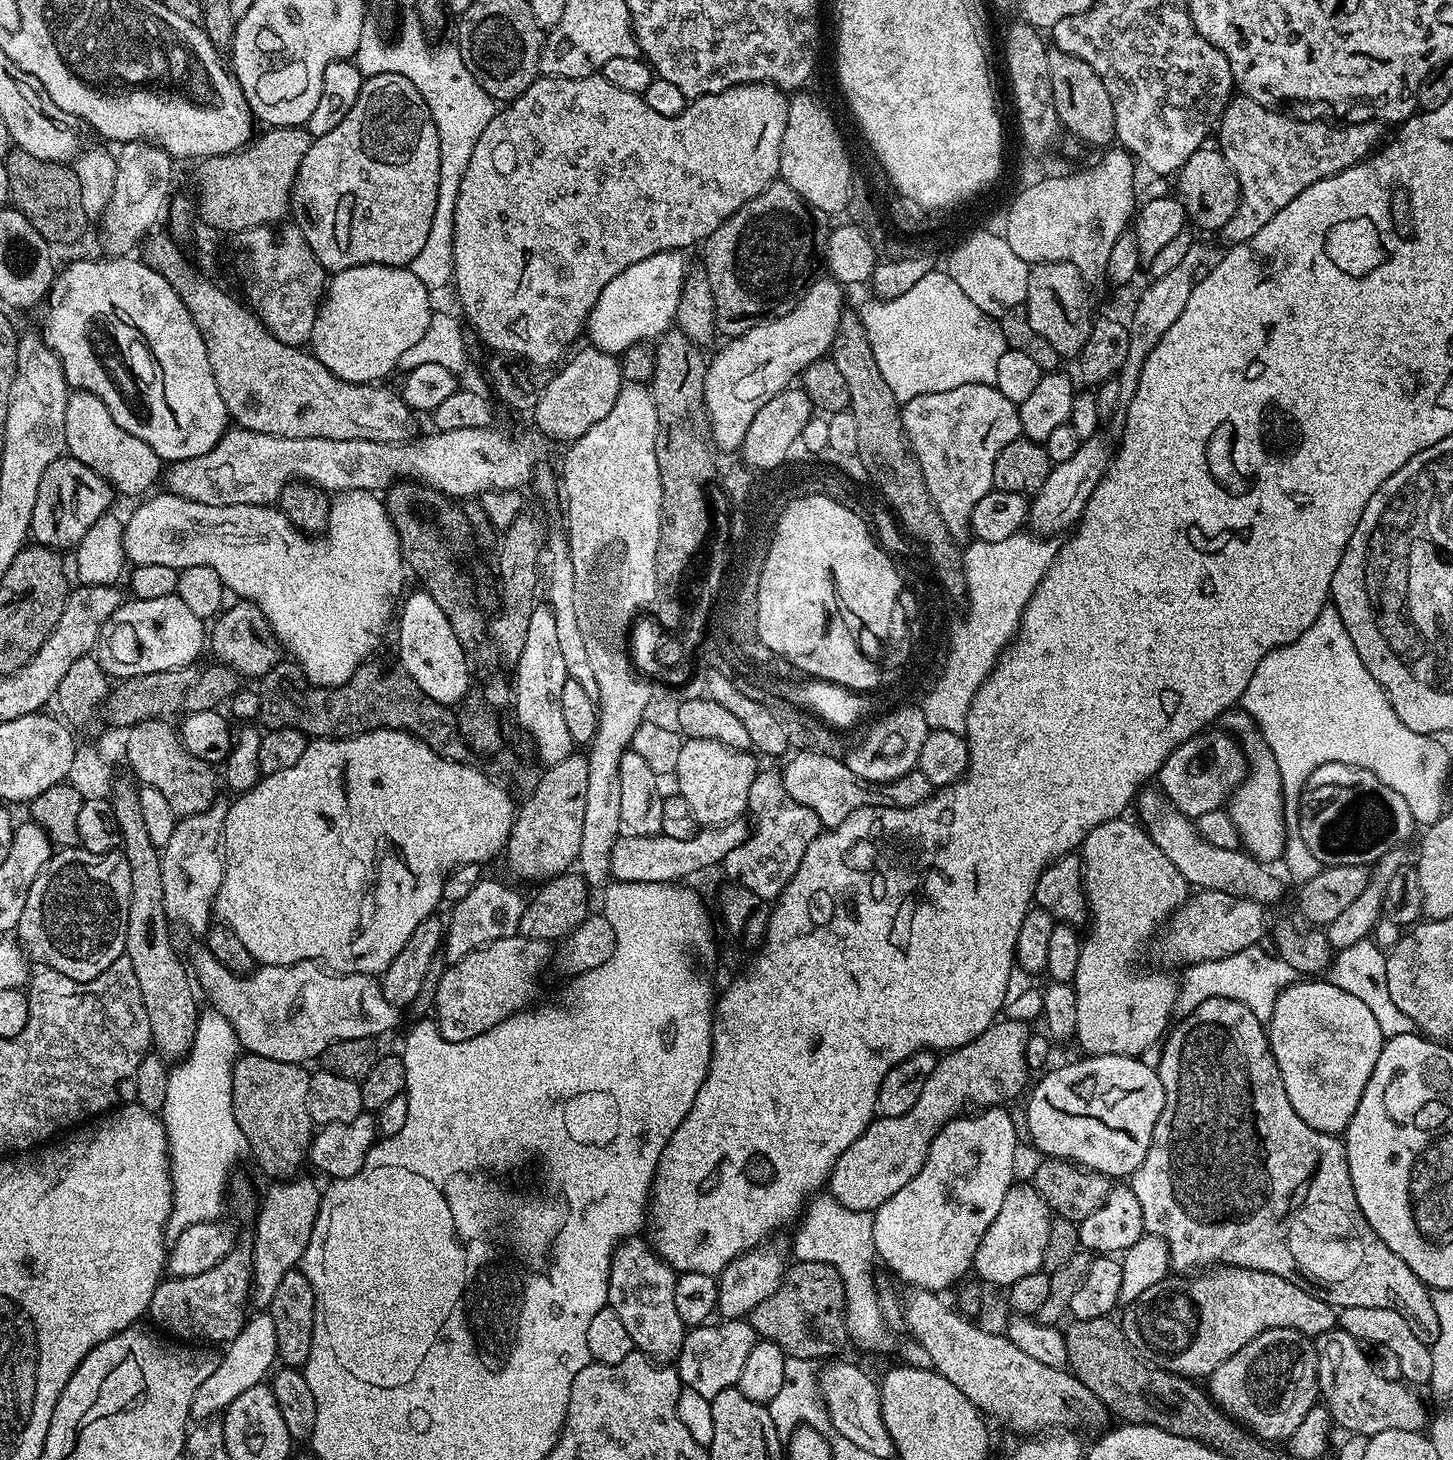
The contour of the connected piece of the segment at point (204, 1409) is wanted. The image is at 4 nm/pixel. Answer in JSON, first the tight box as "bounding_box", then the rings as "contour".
{"bounding_box":[192,1310,278,1421],"contour":[[[264,1310],[257,1311],[254,1315],[257,1316],[249,1315],[245,1319],[243,1330],[231,1340],[229,1348],[232,1349],[221,1355],[218,1370],[214,1370],[214,1374],[210,1374],[210,1378],[198,1386],[192,1403],[193,1421],[219,1417],[228,1409],[230,1402],[238,1398],[238,1394],[250,1390],[250,1386],[265,1383],[266,1377],[273,1371],[278,1360],[278,1334],[274,1334],[274,1318]]]}

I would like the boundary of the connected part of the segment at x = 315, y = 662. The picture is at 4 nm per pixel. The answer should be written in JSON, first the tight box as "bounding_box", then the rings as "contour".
{"bounding_box":[124,490,406,688],"contour":[[[350,490],[339,493],[331,501],[328,510],[328,527],[323,533],[313,538],[300,529],[295,528],[288,520],[287,514],[281,512],[279,507],[266,504],[243,504],[242,506],[206,506],[202,502],[184,500],[181,496],[173,496],[171,492],[161,491],[161,496],[149,495],[145,504],[140,504],[132,512],[132,517],[124,524],[124,554],[129,565],[135,566],[170,566],[177,570],[189,568],[190,566],[210,566],[215,570],[218,578],[222,578],[225,589],[233,596],[249,600],[252,604],[262,610],[262,614],[270,622],[272,632],[285,649],[292,651],[291,659],[300,665],[304,671],[304,677],[317,688],[333,688],[339,684],[346,683],[361,664],[369,659],[368,656],[380,644],[388,623],[393,623],[394,613],[398,608],[398,601],[401,599],[404,588],[404,572],[406,576],[406,565],[403,556],[400,555],[400,539],[394,530],[392,520],[388,517],[387,503],[377,493],[366,490]]]}

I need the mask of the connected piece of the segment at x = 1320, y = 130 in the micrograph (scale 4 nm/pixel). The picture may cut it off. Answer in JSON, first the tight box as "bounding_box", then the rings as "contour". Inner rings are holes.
{"bounding_box":[1218,95,1381,245],"contour":[[[1237,95],[1228,101],[1218,121],[1218,147],[1226,162],[1230,162],[1240,187],[1238,210],[1222,230],[1229,245],[1254,238],[1254,234],[1258,234],[1282,206],[1294,202],[1306,186],[1314,186],[1314,182],[1330,178],[1359,160],[1365,160],[1381,143],[1381,125],[1375,120],[1367,120],[1365,124],[1348,122],[1345,128],[1335,128],[1316,120],[1295,120],[1274,109],[1254,102],[1249,96]]]}

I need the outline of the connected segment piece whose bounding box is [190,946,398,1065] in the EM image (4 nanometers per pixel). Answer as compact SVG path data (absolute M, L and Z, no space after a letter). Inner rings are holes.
M207 946L193 950L190 972L199 991L212 999L211 1007L232 1023L241 1045L251 1055L270 1058L279 1064L303 1065L308 1062L304 1060L323 1057L324 1051L334 1042L350 1038L380 1038L383 1032L390 1031L396 1024L397 1005L384 995L381 981L374 976L333 974L319 963L303 960L297 964L262 964L250 978L241 978L214 958Z

